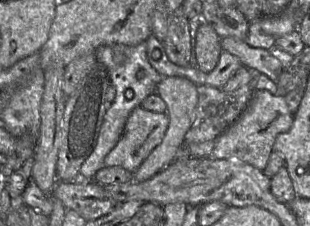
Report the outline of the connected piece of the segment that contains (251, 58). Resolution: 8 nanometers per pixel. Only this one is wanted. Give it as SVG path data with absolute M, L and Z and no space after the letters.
M234 37L221 38L221 48L234 56L256 74L265 74L274 82L284 70L280 61L269 50L253 48L244 40Z

